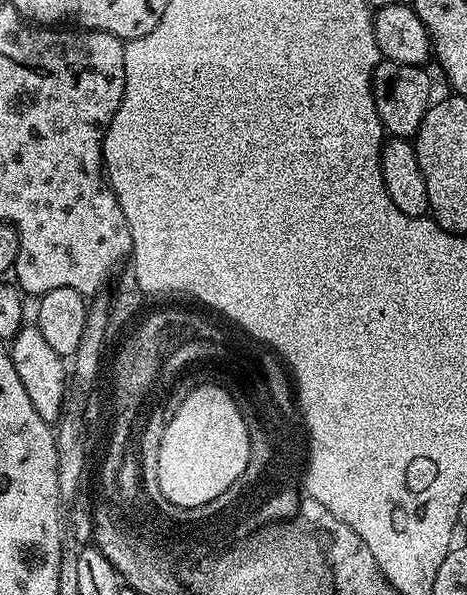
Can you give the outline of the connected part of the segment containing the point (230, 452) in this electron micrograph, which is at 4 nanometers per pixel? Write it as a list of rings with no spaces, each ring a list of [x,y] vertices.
[[[195,392],[195,400],[187,400],[187,408],[180,406],[171,423],[171,432],[164,432],[157,455],[157,482],[161,494],[177,507],[197,507],[215,496],[219,488],[227,489],[227,480],[235,479],[235,472],[245,474],[243,468],[243,424],[235,424],[235,408],[227,408],[227,400],[219,400],[219,392]]]

